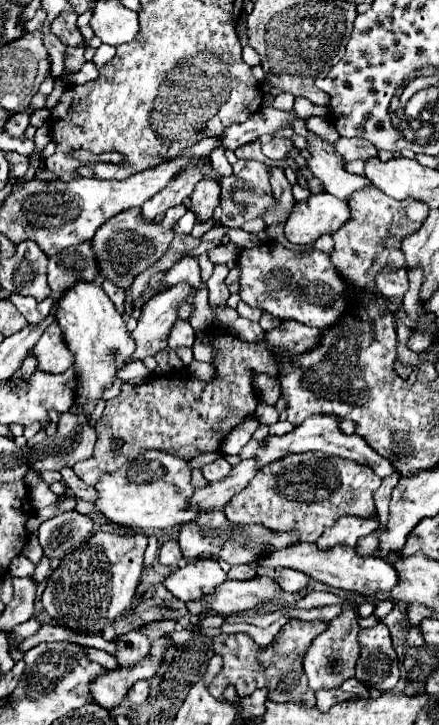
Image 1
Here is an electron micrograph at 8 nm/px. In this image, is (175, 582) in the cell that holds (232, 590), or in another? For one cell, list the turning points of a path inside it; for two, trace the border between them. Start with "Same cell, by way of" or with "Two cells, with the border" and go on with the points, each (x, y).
Two cells, with the border (187, 604), (190, 601), (204, 598), (206, 595), (213, 593), (227, 580)

